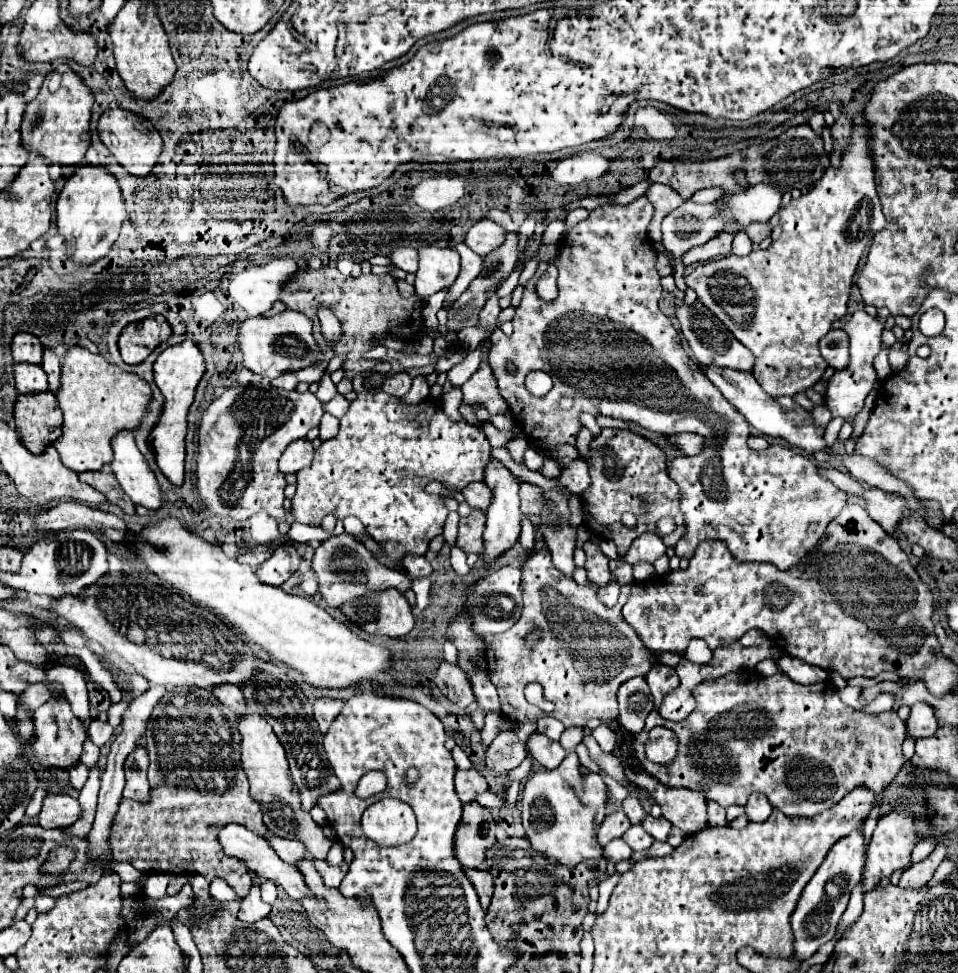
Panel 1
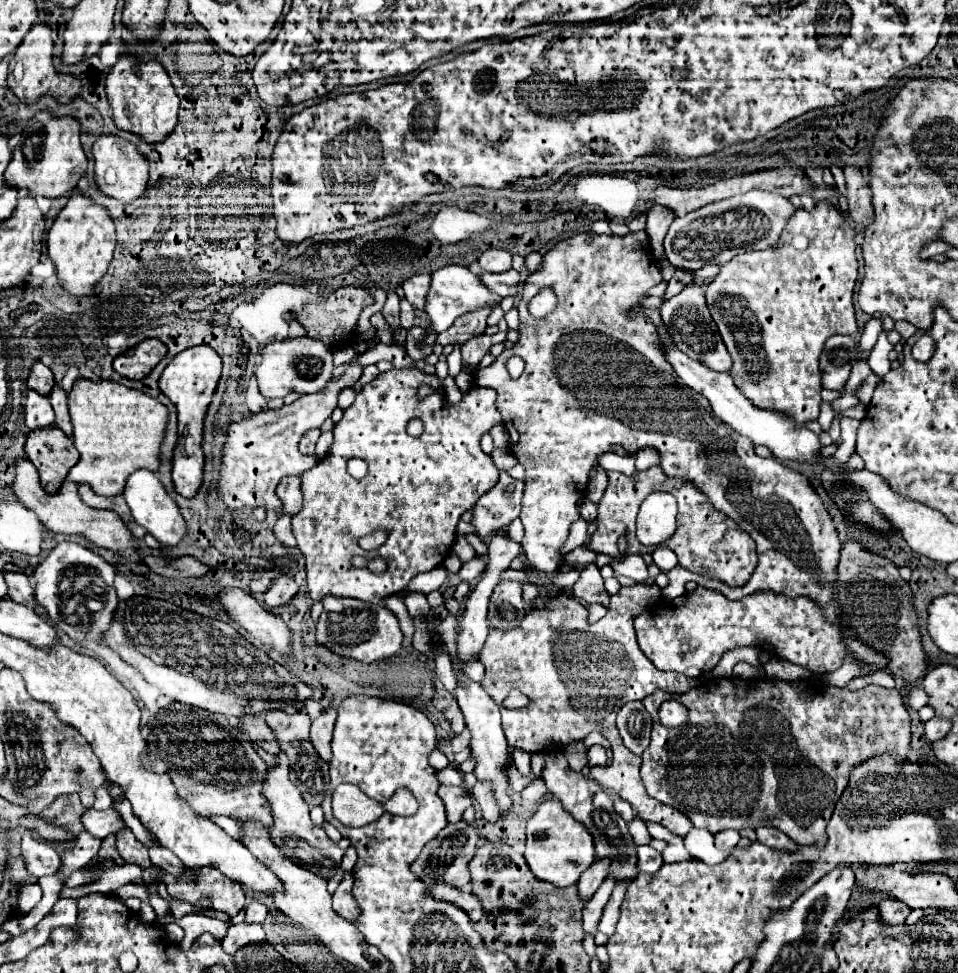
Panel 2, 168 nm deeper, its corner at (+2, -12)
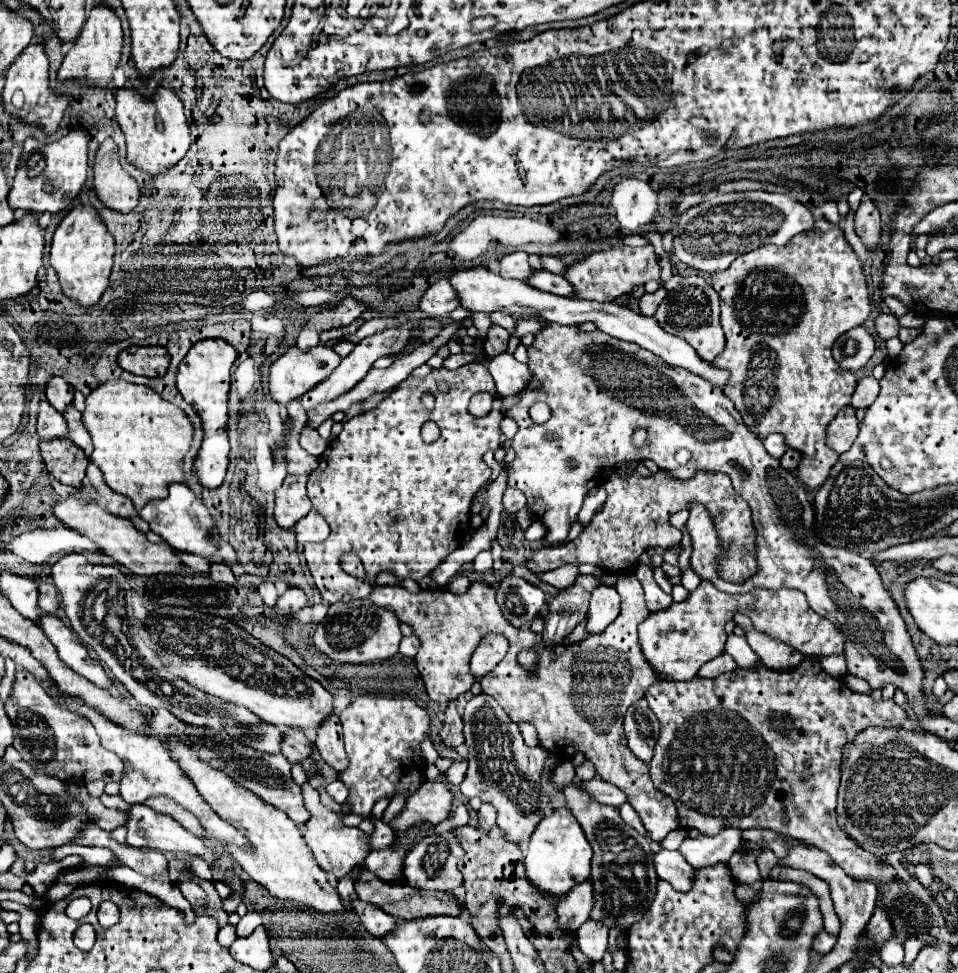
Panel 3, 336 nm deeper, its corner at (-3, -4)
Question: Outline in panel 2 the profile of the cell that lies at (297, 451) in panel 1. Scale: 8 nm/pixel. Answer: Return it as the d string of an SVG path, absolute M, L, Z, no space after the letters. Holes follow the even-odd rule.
M285 476L277 486L277 496L283 500L285 514L297 514L301 510L301 478Z

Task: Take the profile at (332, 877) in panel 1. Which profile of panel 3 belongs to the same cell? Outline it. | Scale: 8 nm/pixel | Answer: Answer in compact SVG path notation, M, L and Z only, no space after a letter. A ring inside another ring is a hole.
M354 900L352 906L354 906L354 912L358 914L358 918L362 920L364 928L376 938L388 936L388 932L392 932L392 928L396 926L392 916L388 916L386 912L382 912L380 908L376 908L372 904L364 904L362 900Z

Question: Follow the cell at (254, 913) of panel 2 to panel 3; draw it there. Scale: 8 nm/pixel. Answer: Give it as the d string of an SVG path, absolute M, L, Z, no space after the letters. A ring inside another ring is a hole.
M248 912L244 918L240 918L240 922L236 924L236 936L248 936L254 932L256 926L262 924L262 916L256 912Z

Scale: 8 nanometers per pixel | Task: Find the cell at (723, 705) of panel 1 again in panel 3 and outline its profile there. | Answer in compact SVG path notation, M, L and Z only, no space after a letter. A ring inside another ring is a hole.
M810 656L800 666L792 668L792 670L772 670L764 664L756 664L756 666L750 666L750 668L738 668L734 672L720 674L718 678L712 678L712 680L696 676L688 682L656 682L656 684L652 684L644 698L648 700L652 712L656 714L656 718L660 722L660 740L654 748L654 758L650 762L650 778L656 786L656 790L664 792L666 796L670 796L674 800L676 810L678 810L680 828L694 828L694 830L698 830L700 834L706 834L706 836L714 836L724 828L740 828L740 830L744 830L744 828L768 828L768 830L786 834L790 838L802 840L806 844L812 844L812 846L828 852L830 858L838 866L842 866L850 876L854 876L856 880L870 880L874 884L888 884L888 882L894 880L894 868L886 866L886 864L880 864L876 856L862 850L838 826L838 822L836 822L836 794L838 794L838 782L840 782L840 758L842 758L844 744L854 740L854 736L868 726L902 726L904 720L906 720L906 714L900 706L894 704L894 700L882 700L882 698L872 700L866 694L852 692L846 686L844 680L826 674L820 664L816 666L816 662L818 662L818 656Z

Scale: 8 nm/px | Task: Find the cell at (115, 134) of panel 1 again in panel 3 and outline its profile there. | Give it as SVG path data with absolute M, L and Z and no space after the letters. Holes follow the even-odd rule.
M110 138L96 152L94 192L98 200L114 212L126 214L132 212L138 204L138 184L122 170L116 154L116 144Z

